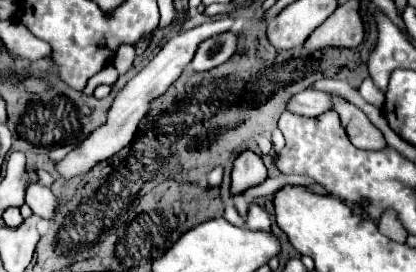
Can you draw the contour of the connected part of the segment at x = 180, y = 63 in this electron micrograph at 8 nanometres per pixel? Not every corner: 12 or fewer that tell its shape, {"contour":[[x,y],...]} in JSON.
{"contour":[[231,17],[171,37],[115,97],[107,123],[57,171],[87,173],[131,143],[151,99],[163,95],[207,37]]}

